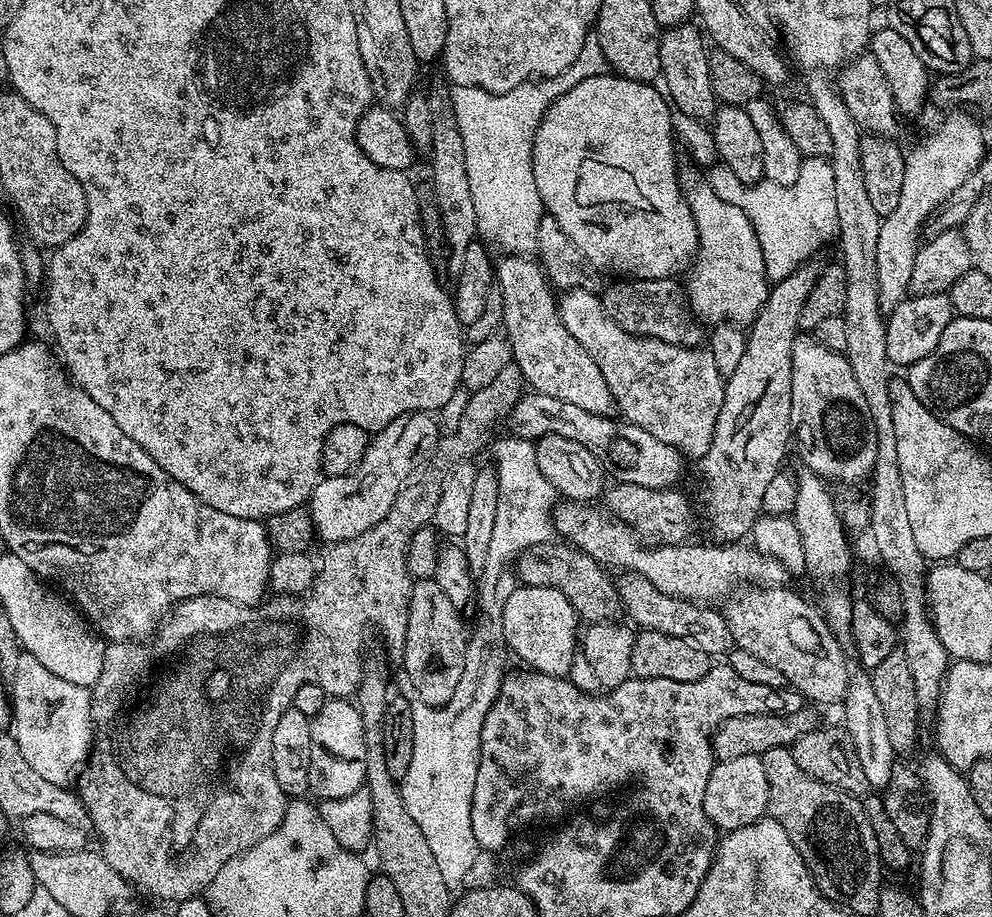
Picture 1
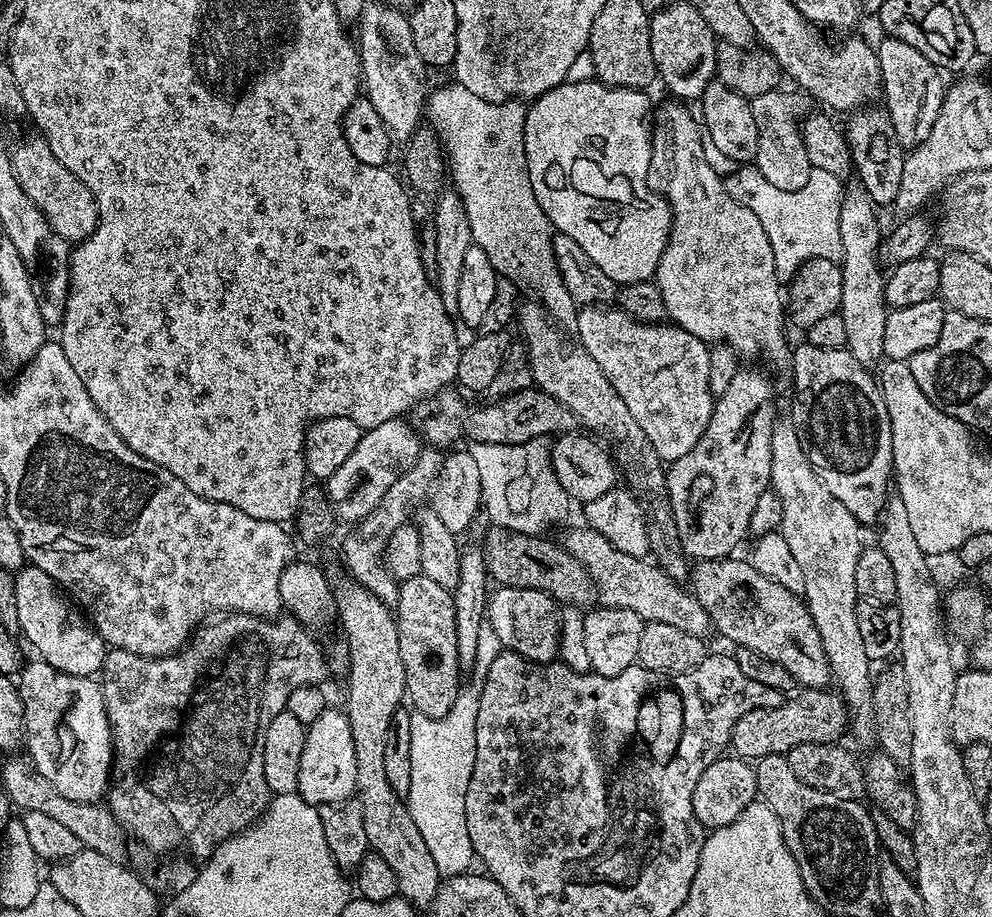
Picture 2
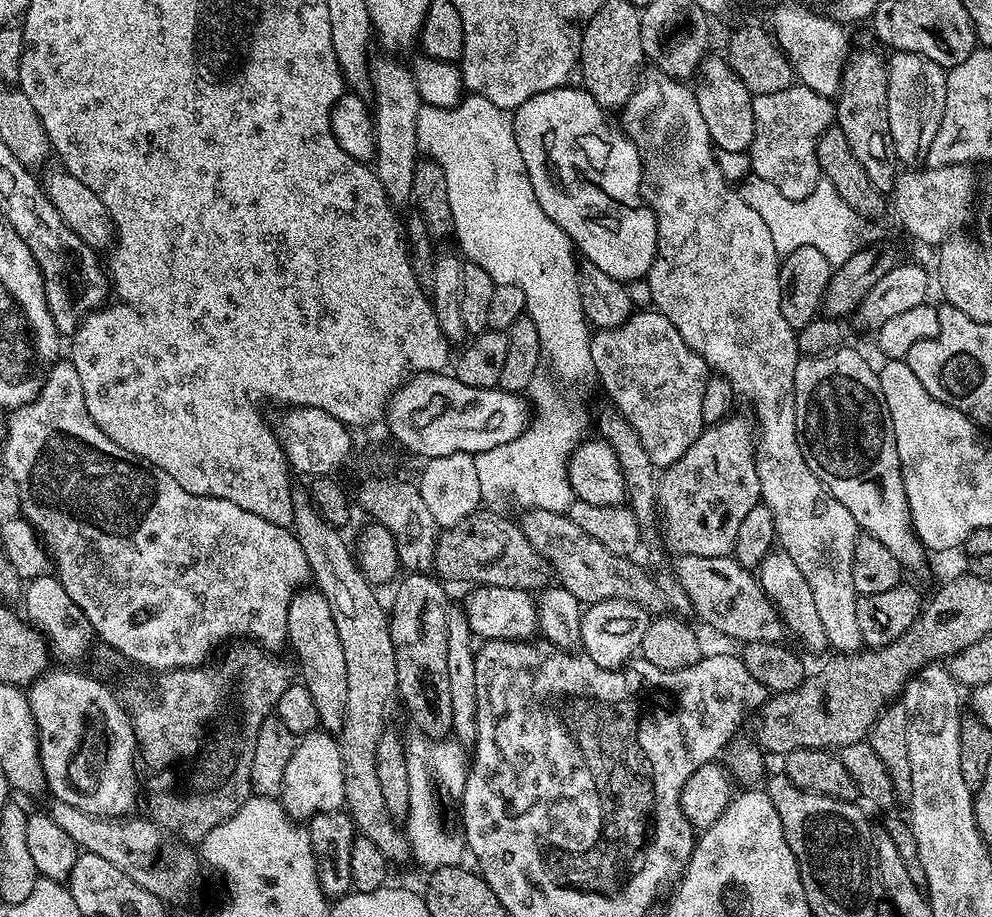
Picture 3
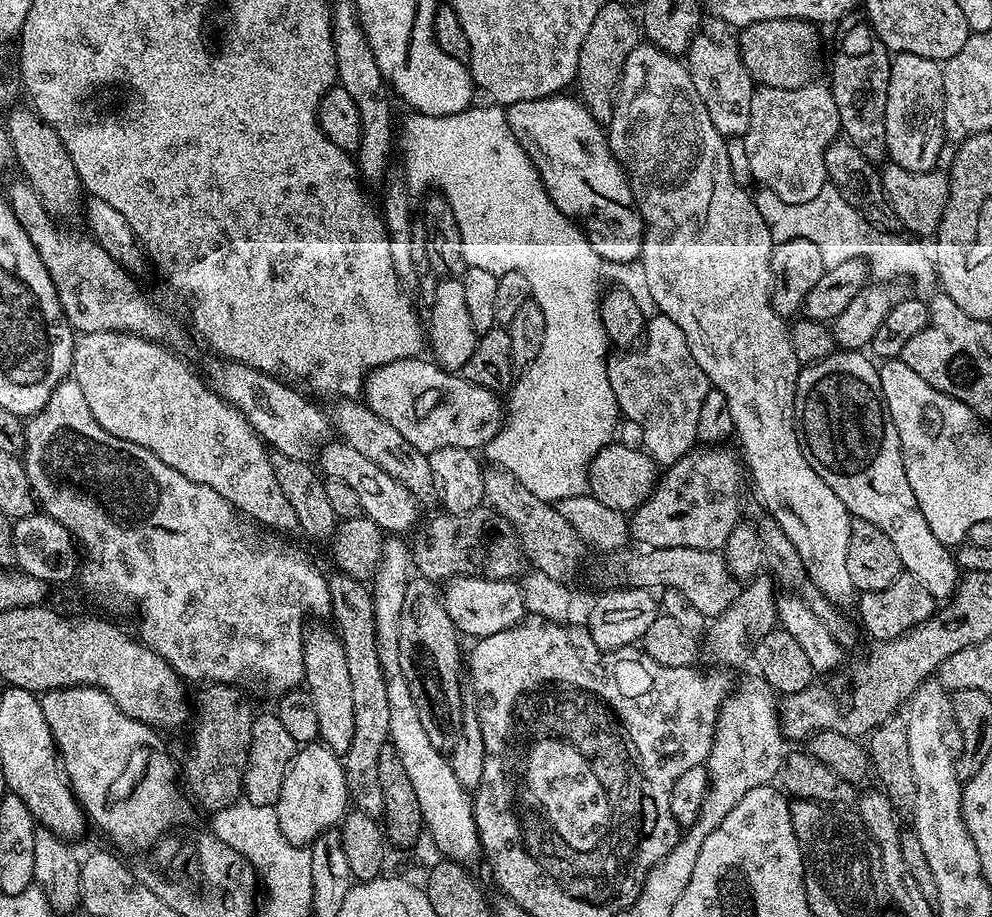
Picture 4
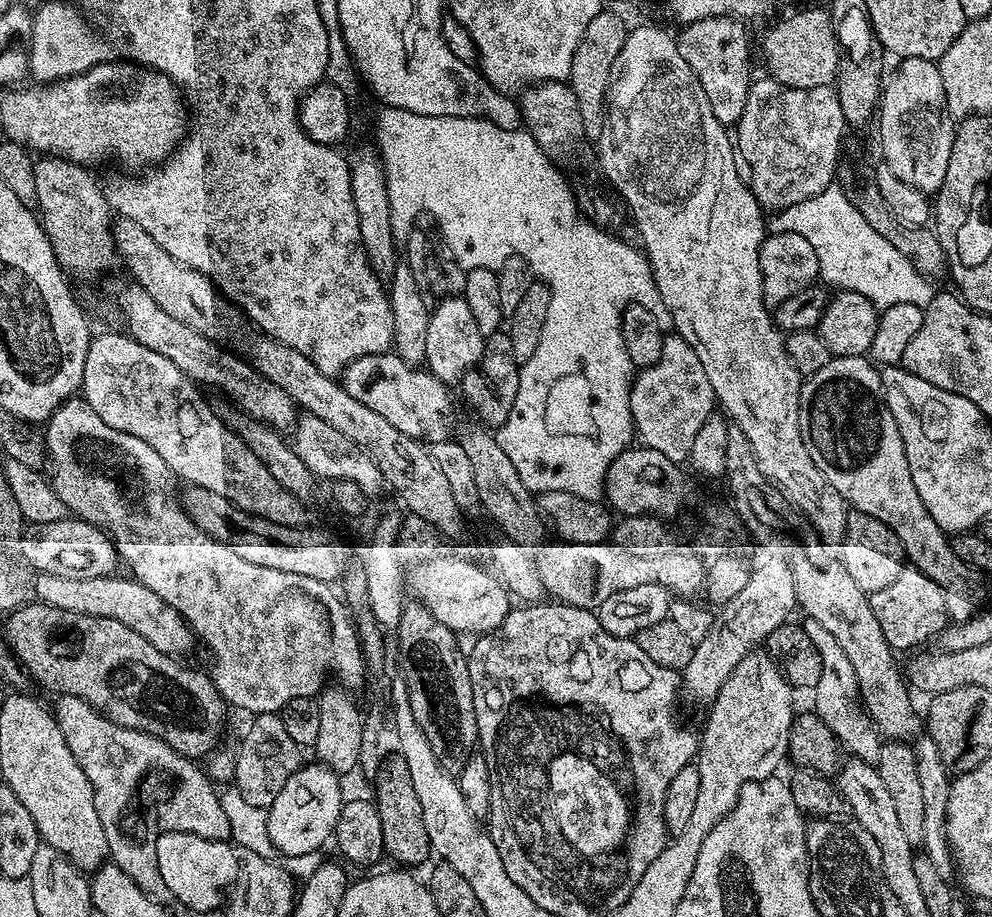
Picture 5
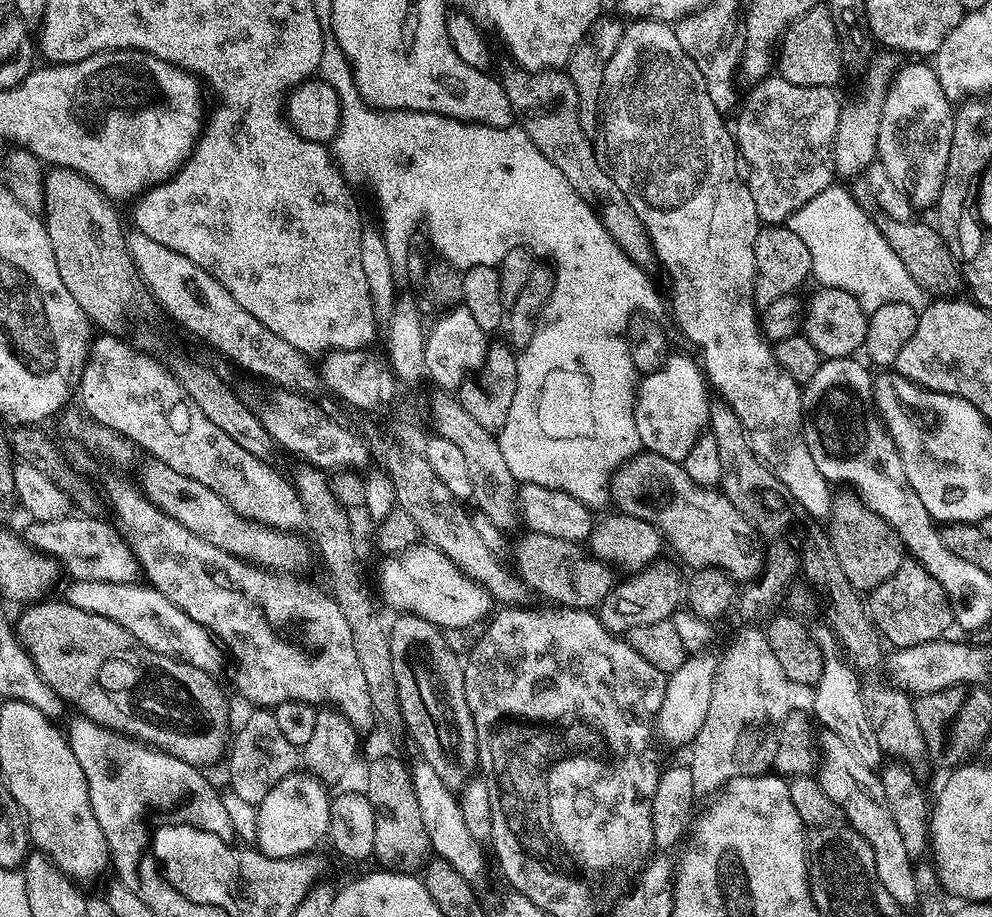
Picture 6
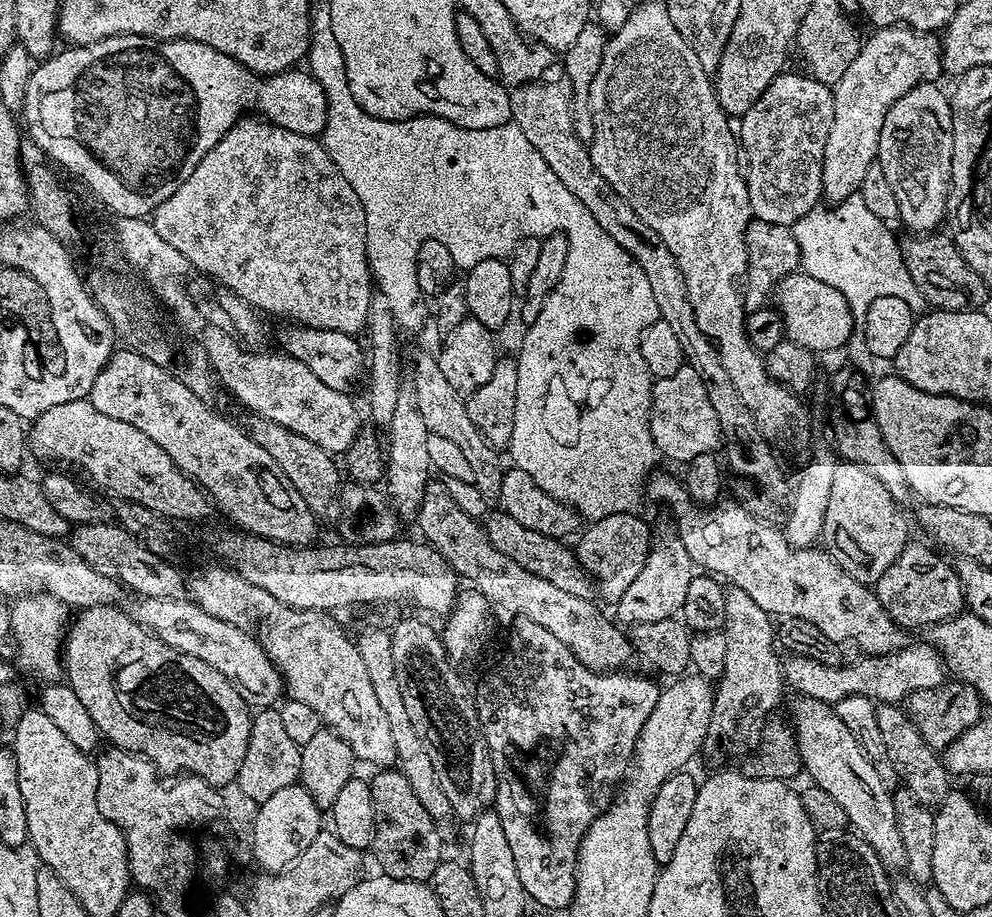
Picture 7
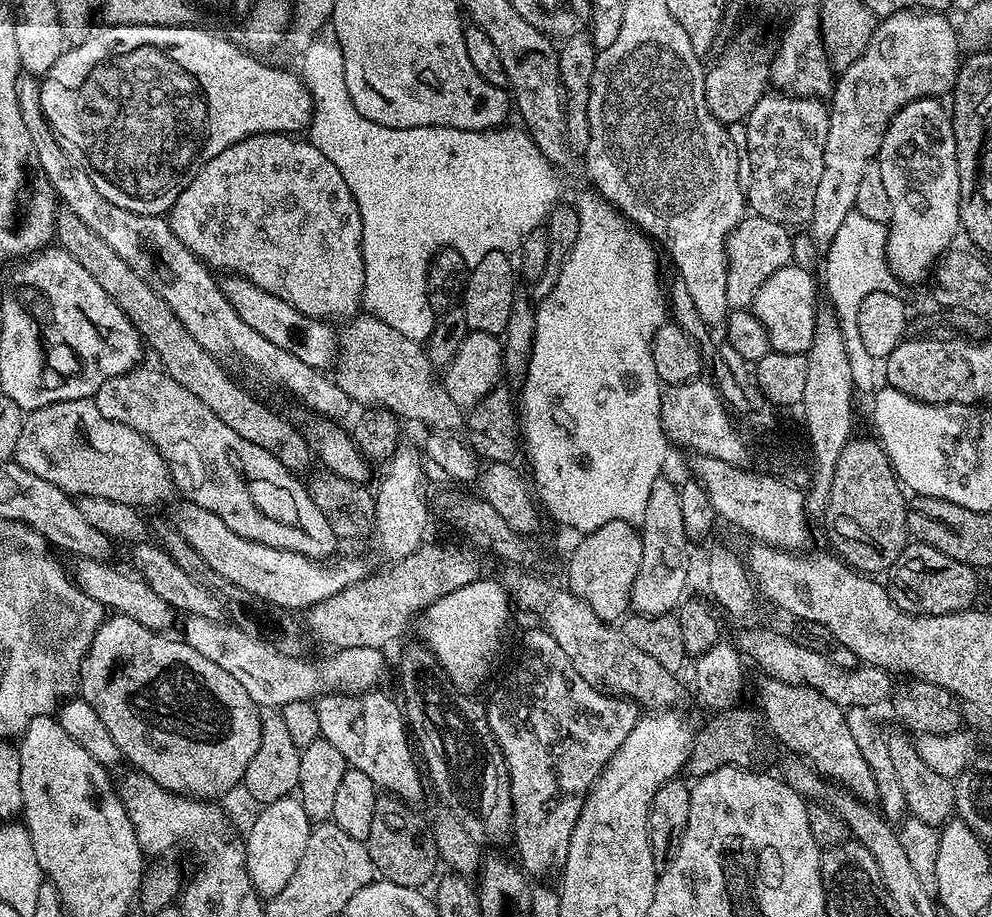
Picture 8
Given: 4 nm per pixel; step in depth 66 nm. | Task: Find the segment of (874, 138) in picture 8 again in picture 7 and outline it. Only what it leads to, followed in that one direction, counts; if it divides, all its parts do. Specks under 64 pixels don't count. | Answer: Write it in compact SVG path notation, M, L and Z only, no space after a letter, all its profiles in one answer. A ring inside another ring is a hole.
M897 26L894 28L877 28L871 33L873 36L868 37L861 43L859 54L857 58L854 58L853 62L850 62L850 67L842 74L842 78L838 83L833 85L834 96L834 121L831 123L830 137L826 138L825 153L823 154L823 166L822 166L822 182L823 182L823 199L830 204L840 203L846 198L857 195L860 190L860 186L863 181L863 177L866 175L866 171L869 166L874 164L879 157L880 140L881 140L881 128L885 121L886 114L889 113L890 106L902 98L902 95L908 93L916 85L923 83L937 83L939 76L943 75L943 45L941 39L930 32L915 32L913 28L906 28L903 26Z

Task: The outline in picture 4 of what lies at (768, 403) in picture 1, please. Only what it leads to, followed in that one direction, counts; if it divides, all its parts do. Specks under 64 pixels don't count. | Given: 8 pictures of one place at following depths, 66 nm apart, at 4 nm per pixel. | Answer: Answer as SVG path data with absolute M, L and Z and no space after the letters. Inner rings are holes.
M700 446L687 452L678 463L663 469L651 496L631 513L631 539L649 549L723 549L731 531L742 520L740 499L744 496L744 480L746 484L745 469L728 446Z

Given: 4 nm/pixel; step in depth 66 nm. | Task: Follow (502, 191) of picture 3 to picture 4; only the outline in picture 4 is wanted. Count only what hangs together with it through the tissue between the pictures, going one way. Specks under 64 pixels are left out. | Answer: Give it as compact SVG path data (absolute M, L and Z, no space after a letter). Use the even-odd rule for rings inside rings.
M473 106L462 110L458 114L446 114L445 116L427 116L421 112L408 114L404 120L404 173L403 179L413 193L420 192L427 184L433 184L433 189L438 190L439 195L447 200L452 213L456 219L456 225L462 238L463 253L467 267L475 268L477 264L484 264L484 270L490 270L495 276L502 276L507 271L518 271L526 276L529 283L529 290L537 304L539 304L544 321L546 322L546 338L542 338L542 350L538 350L538 358L530 362L527 368L523 369L515 377L514 383L510 389L512 397L506 400L506 419L503 428L496 437L486 445L486 453L492 459L491 463L497 468L503 468L505 472L514 474L530 494L549 502L559 502L570 498L571 496L585 495L586 485L588 483L588 467L590 462L607 444L613 443L616 432L616 416L618 420L618 409L614 390L608 377L608 362L610 359L610 341L608 334L604 329L604 323L600 317L600 301L602 299L602 287L600 283L604 280L604 268L606 262L590 246L588 237L573 221L569 220L554 206L552 199L546 194L542 178L534 166L534 162L528 156L528 151L521 146L518 138L510 130L508 117L505 109L500 106L488 106L492 108L479 108Z

